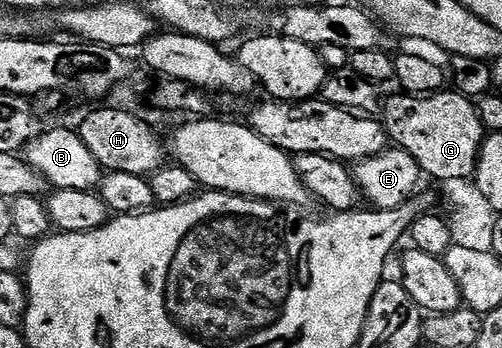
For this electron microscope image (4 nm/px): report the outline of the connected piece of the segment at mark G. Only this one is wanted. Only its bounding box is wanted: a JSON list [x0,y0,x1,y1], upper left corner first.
[384,90,484,182]

